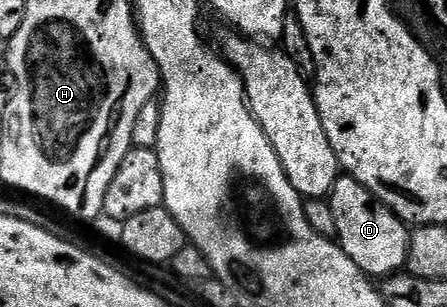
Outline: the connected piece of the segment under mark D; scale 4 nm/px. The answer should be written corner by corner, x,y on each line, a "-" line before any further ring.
348,176
338,177
327,200
331,204
331,212
335,212
336,241
341,251
364,274
384,280
389,275
406,269
409,261
410,227
388,206
384,206
367,187
359,184
359,180

